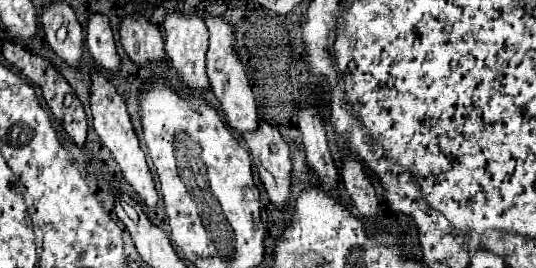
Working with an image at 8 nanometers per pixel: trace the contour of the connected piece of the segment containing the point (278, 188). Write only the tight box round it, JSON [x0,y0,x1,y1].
[245,122,291,210]

